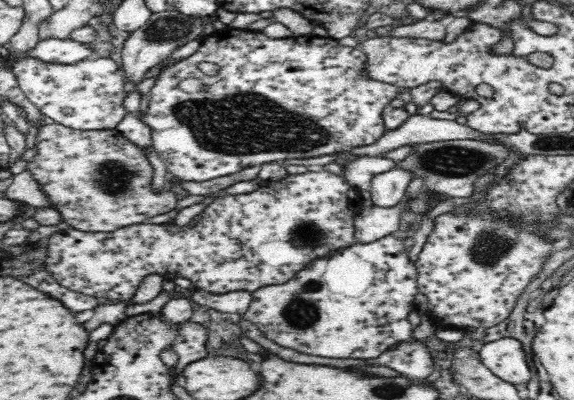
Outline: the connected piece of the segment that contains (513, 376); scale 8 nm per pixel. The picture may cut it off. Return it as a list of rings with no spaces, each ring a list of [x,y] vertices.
[[[500,338],[485,343],[479,350],[479,360],[495,376],[511,384],[529,382],[529,364],[521,341],[516,338]]]

